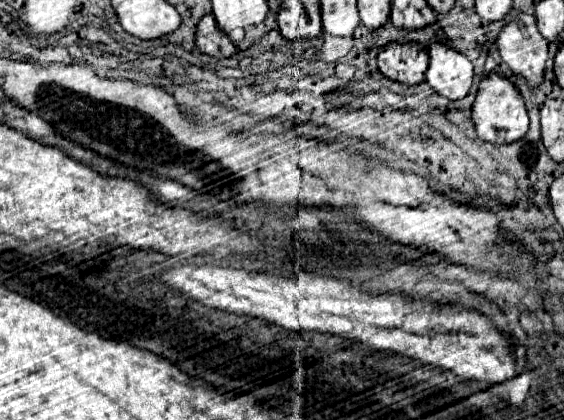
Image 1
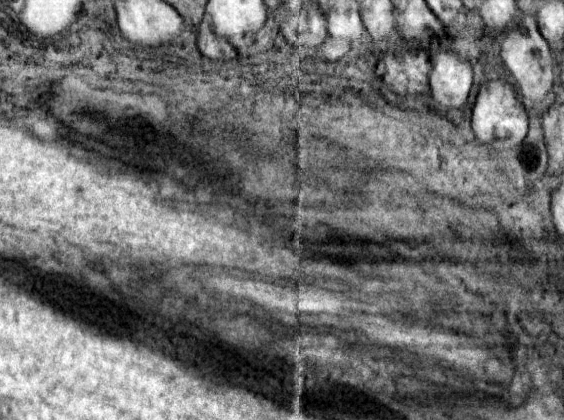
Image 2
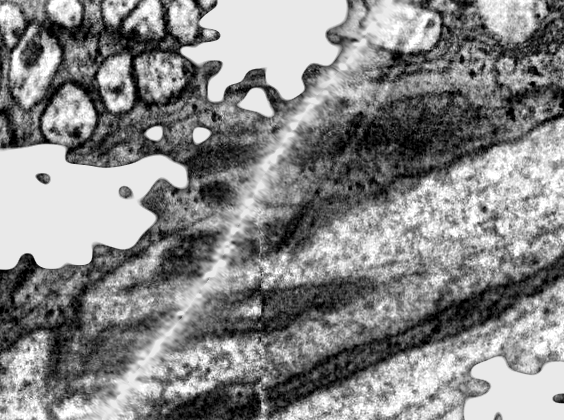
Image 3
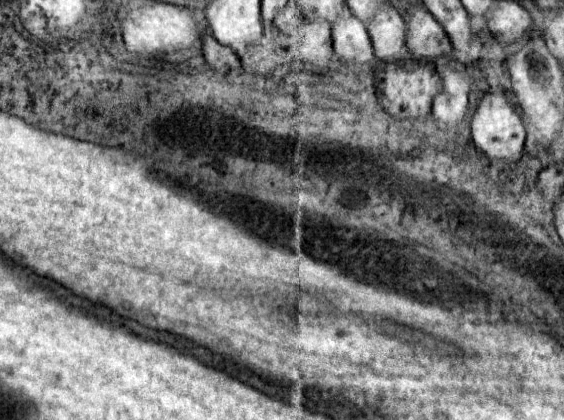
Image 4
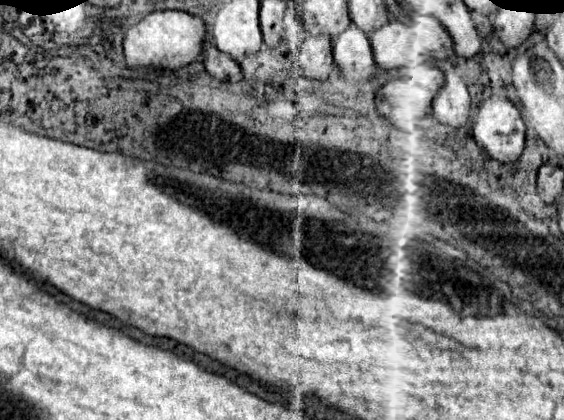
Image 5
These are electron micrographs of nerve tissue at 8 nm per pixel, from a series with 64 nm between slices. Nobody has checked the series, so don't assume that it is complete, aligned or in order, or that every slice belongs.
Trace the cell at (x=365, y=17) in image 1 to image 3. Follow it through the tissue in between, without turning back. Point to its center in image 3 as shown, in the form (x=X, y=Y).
(x=184, y=22)

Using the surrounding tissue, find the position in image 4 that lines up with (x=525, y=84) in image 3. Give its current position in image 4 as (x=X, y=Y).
(x=34, y=79)

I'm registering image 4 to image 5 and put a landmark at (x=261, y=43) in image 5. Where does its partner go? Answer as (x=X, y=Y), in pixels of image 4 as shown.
(x=262, y=37)

